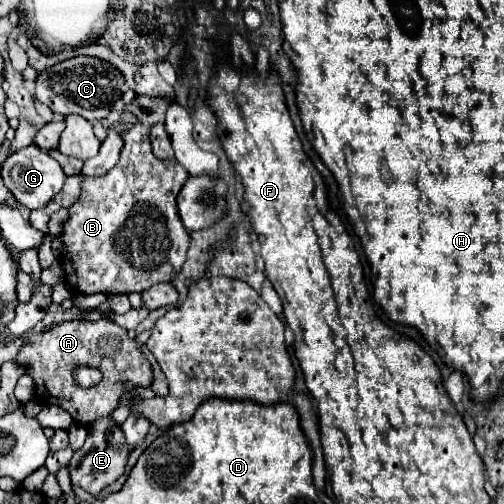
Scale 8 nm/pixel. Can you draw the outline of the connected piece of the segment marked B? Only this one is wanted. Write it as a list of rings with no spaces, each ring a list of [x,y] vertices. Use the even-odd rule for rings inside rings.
[[[136,122],[130,130],[126,130],[126,128],[120,126],[120,124],[114,124],[112,128],[114,128],[114,130],[122,136],[122,140],[124,140],[124,146],[122,146],[118,164],[116,164],[106,176],[94,178],[94,180],[90,178],[88,182],[84,182],[82,194],[80,194],[78,202],[68,208],[68,220],[62,224],[62,232],[58,234],[58,240],[60,240],[62,246],[64,246],[64,252],[62,252],[62,254],[64,254],[64,258],[68,260],[68,262],[64,264],[64,280],[66,280],[66,284],[68,284],[74,292],[80,292],[80,294],[98,294],[98,292],[102,292],[102,294],[106,294],[106,296],[112,296],[112,294],[130,294],[130,292],[142,292],[142,290],[146,290],[146,288],[150,288],[150,286],[156,286],[156,284],[160,284],[160,282],[170,282],[172,276],[180,272],[180,268],[182,268],[182,264],[184,264],[184,260],[186,260],[186,250],[188,250],[188,242],[190,242],[190,236],[188,236],[188,232],[186,232],[186,228],[184,228],[184,224],[182,224],[182,220],[180,220],[180,216],[178,216],[178,208],[176,208],[176,196],[178,196],[180,188],[184,186],[184,182],[186,182],[186,178],[188,178],[186,168],[180,166],[176,160],[158,160],[158,158],[152,154],[150,138],[148,138],[148,132],[150,132],[148,126]]]

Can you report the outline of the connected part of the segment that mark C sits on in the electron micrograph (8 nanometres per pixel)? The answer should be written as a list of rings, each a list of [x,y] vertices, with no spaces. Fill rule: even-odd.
[[[74,56],[70,60],[54,64],[50,72],[48,70],[40,72],[36,78],[34,96],[42,104],[50,106],[54,114],[60,114],[60,116],[78,114],[94,124],[108,116],[108,112],[112,110],[112,104],[122,94],[122,86],[124,86],[124,76],[112,64],[92,56]]]

